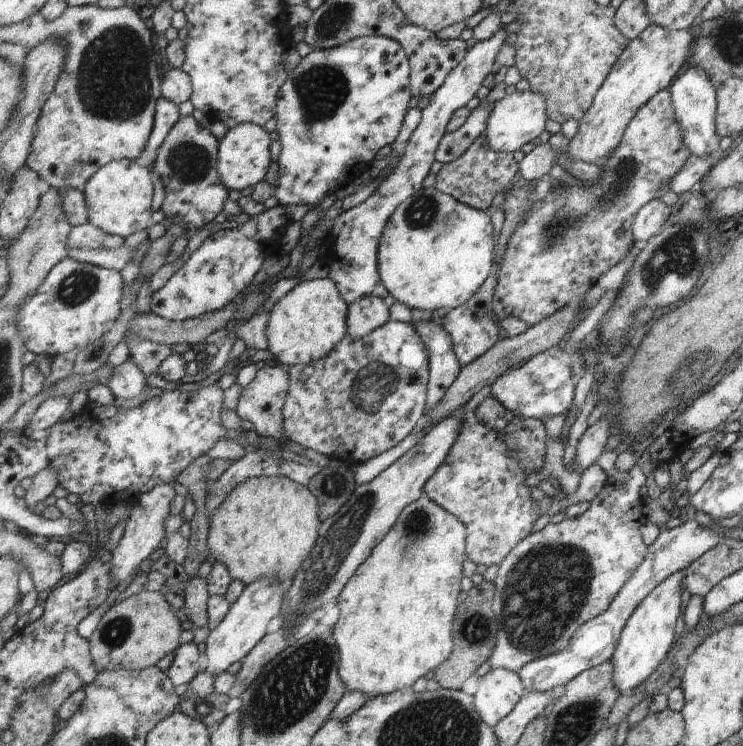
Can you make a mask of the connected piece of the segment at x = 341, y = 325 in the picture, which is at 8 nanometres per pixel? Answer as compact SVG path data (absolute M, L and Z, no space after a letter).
M327 276L298 283L269 312L266 328L268 356L288 369L327 357L348 334L348 310L348 302L332 278Z

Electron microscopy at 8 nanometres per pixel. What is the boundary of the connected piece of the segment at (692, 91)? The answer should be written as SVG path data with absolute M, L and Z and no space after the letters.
M692 65L676 78L669 89L672 91L674 109L684 130L684 140L692 150L692 156L721 156L722 150L719 150L719 146L717 146L718 136L715 125L716 91L705 70L700 66Z

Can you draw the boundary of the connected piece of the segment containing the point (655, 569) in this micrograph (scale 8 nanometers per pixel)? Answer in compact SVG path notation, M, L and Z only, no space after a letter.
M684 520L679 526L661 532L654 542L648 546L648 553L643 564L637 568L637 572L628 580L624 589L617 594L612 605L599 617L586 622L577 630L567 649L530 662L518 671L524 681L526 690L529 693L551 691L561 685L565 686L582 672L611 661L622 632L627 626L627 621L637 610L639 604L643 602L643 599L647 598L655 590L655 587L666 581L669 576L679 572L679 570L685 571L688 569L694 560L697 560L704 552L711 550L725 538L727 537L722 537L721 533L713 529L699 526L694 520Z

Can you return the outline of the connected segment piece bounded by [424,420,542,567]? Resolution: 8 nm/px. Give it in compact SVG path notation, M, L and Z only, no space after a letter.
M477 420L472 426L466 421L462 424L449 456L426 482L425 494L465 523L468 559L477 566L500 566L509 553L533 532L542 510L525 482L527 474L521 461L510 451L503 432Z

